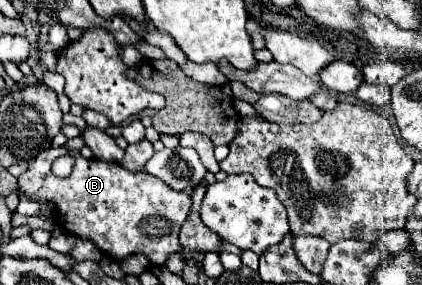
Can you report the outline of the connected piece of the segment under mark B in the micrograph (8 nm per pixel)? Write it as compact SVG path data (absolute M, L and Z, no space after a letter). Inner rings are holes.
M48 148L48 150L42 150L30 162L28 170L18 178L18 186L26 196L34 200L42 200L42 202L52 200L56 204L56 220L66 232L78 238L92 240L102 252L106 252L114 260L124 260L134 254L144 254L152 266L164 266L170 254L182 254L178 232L190 214L190 206L192 206L190 194L172 190L168 184L160 182L160 178L154 178L148 172L130 172L116 162L86 160L80 156L78 150L68 152L64 148ZM66 154L76 160L74 170L68 178L58 178L52 174L50 166L58 156L66 156Z

